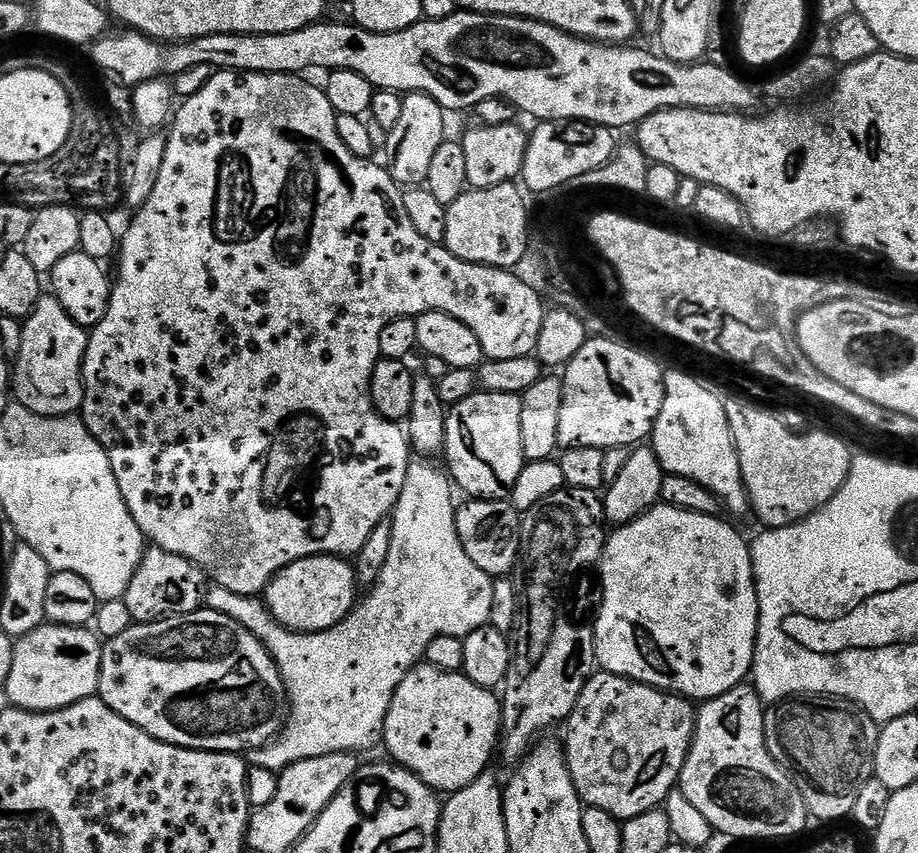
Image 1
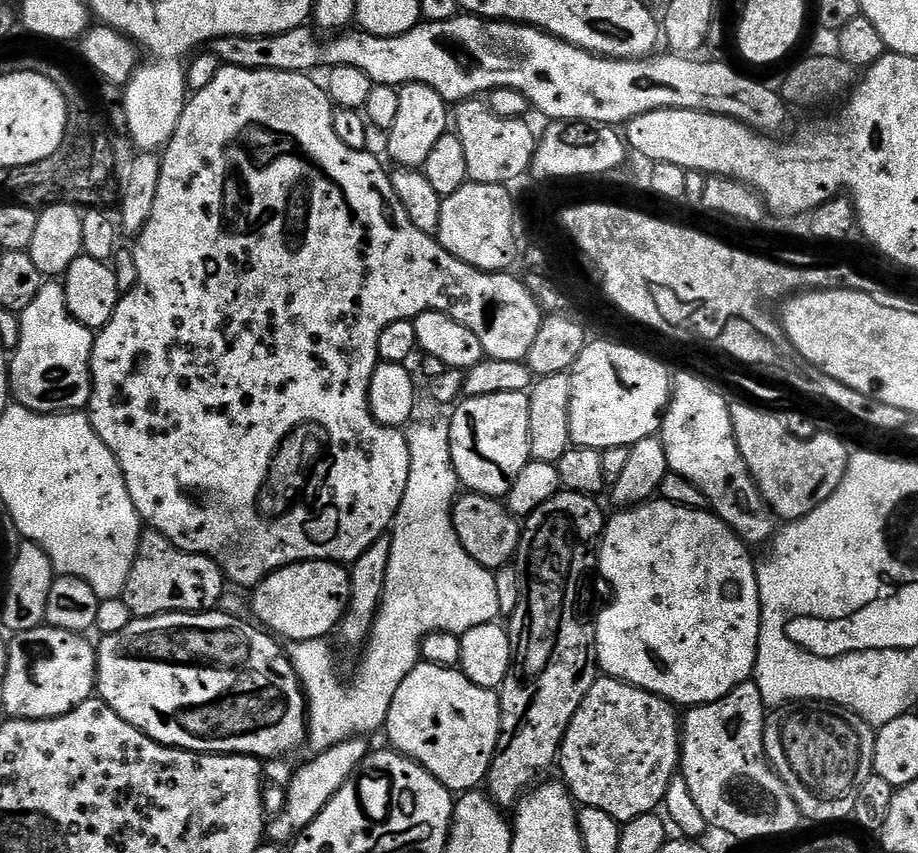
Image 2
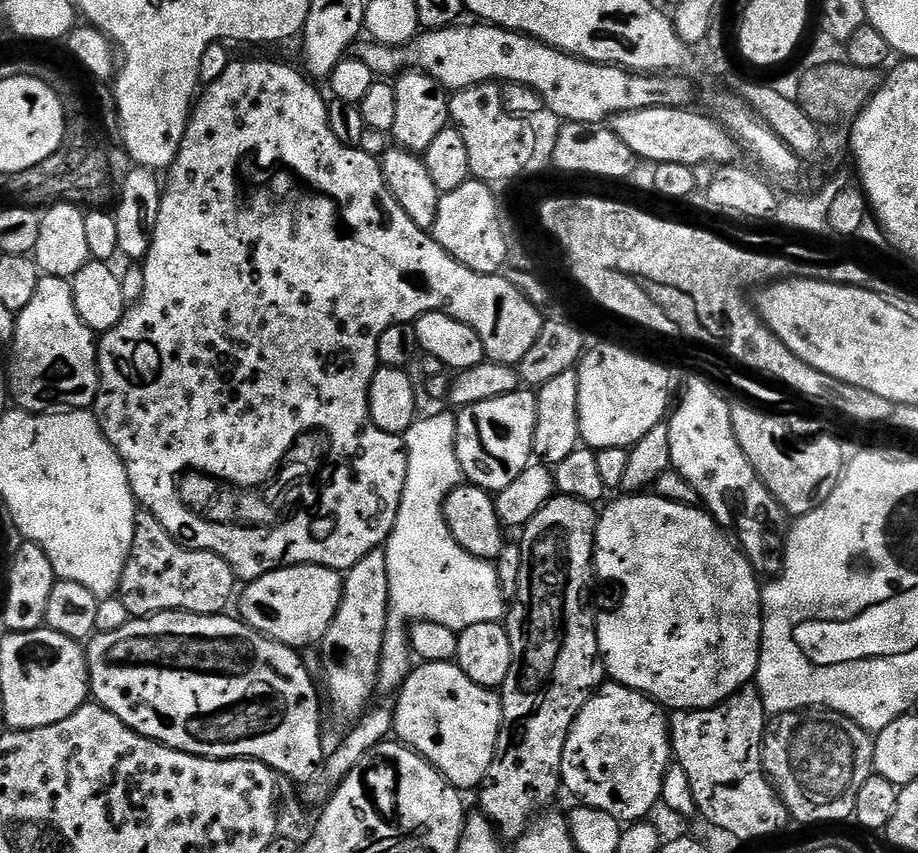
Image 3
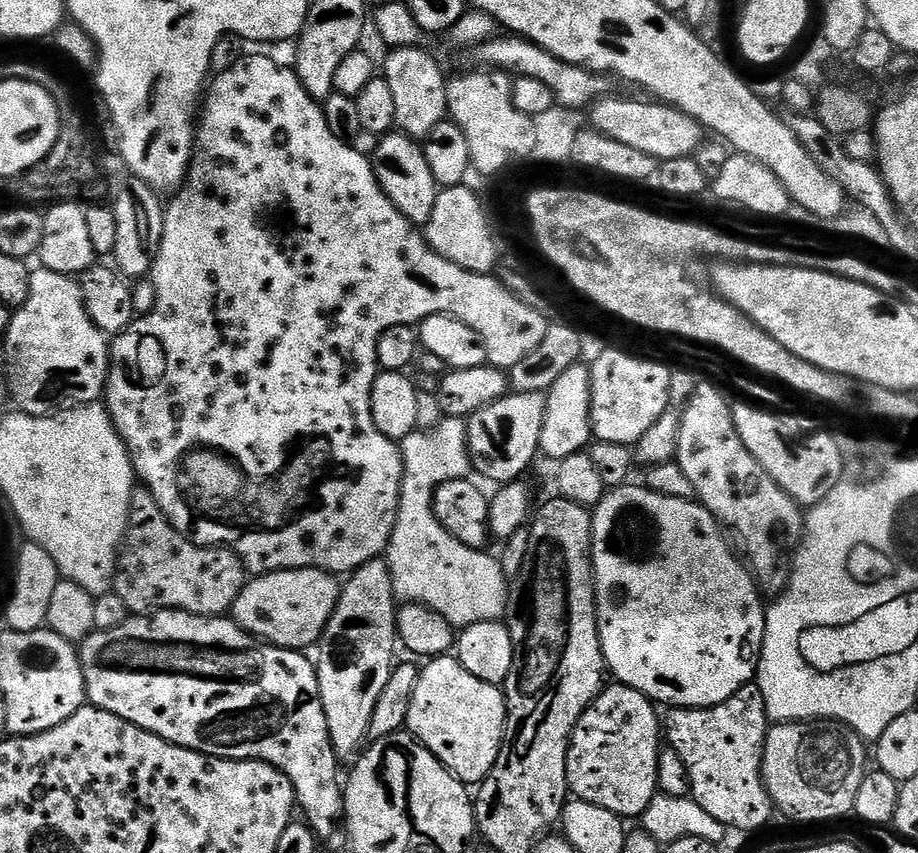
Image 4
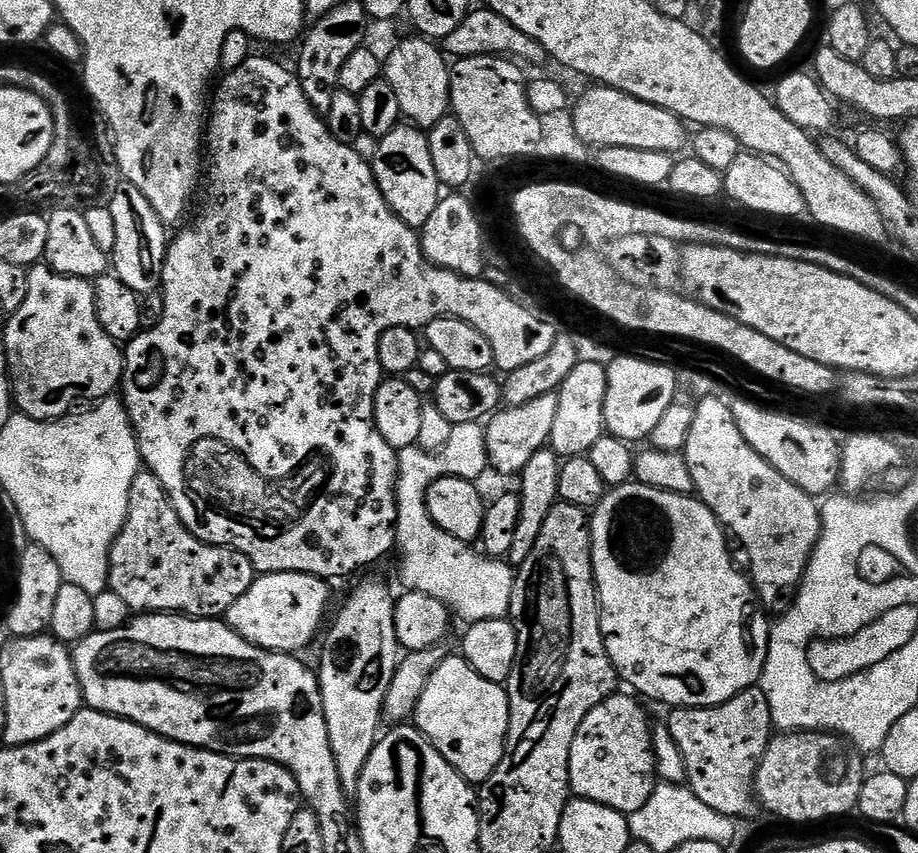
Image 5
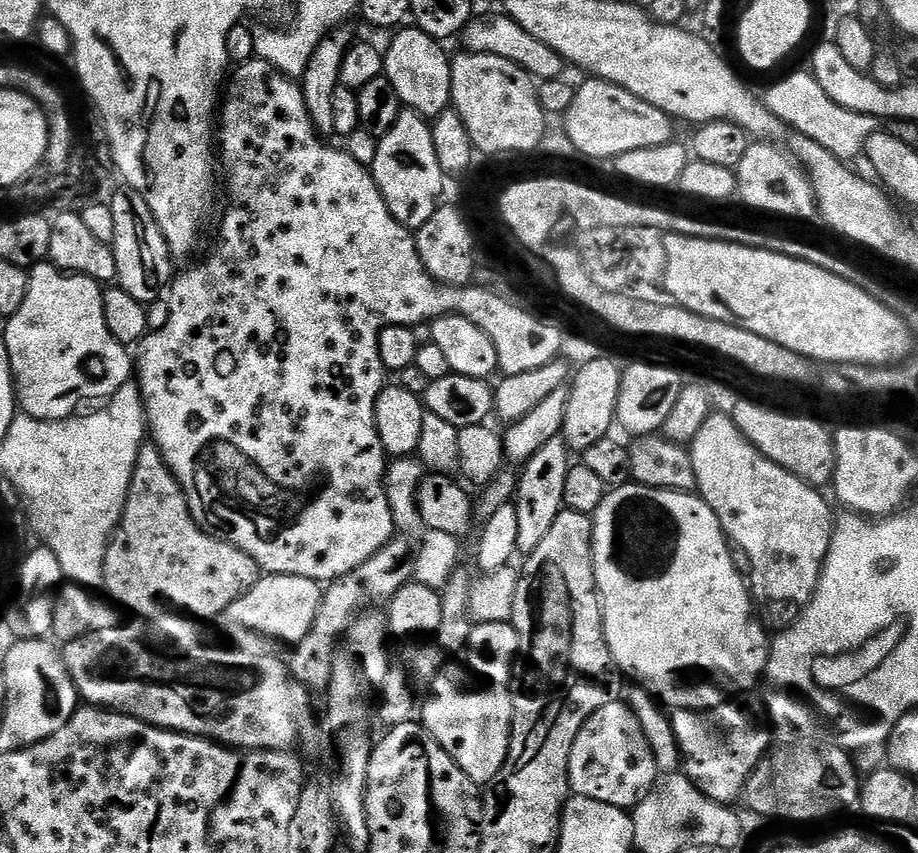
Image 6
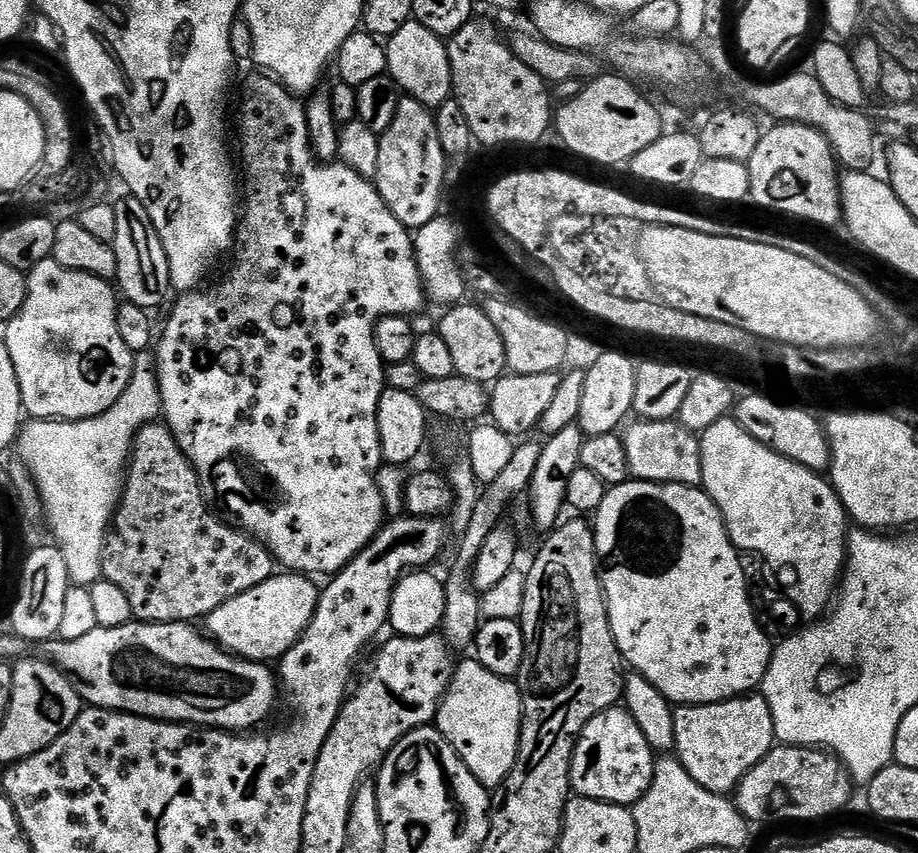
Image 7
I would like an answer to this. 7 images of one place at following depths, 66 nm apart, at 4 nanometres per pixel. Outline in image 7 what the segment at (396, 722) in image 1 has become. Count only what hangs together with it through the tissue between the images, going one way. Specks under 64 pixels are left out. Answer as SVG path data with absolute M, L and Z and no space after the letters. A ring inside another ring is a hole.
M468 658L455 665L434 724L446 742L454 746L470 774L485 788L496 790L503 785L518 758L523 717L524 703L515 679L494 674L474 658Z

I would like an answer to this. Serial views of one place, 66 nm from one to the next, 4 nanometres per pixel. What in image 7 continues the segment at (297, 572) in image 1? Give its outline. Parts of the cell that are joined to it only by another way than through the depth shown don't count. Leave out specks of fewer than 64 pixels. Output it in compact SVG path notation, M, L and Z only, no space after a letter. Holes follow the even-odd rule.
M273 574L266 582L230 598L206 617L207 635L242 660L276 662L295 646L315 613L318 588L304 574Z

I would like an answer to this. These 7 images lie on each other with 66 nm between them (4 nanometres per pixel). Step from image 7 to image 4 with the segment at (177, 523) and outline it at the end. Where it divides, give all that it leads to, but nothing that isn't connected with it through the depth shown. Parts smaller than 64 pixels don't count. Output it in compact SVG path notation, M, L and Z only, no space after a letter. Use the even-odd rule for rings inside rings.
M140 486L132 494L132 510L128 514L128 530L124 533L124 543L120 549L116 565L114 590L122 602L126 602L129 613L152 614L157 610L175 610L189 612L191 616L223 617L231 609L244 589L246 569L244 563L235 552L228 548L203 548L178 534L174 526L162 514L158 502L148 489Z

